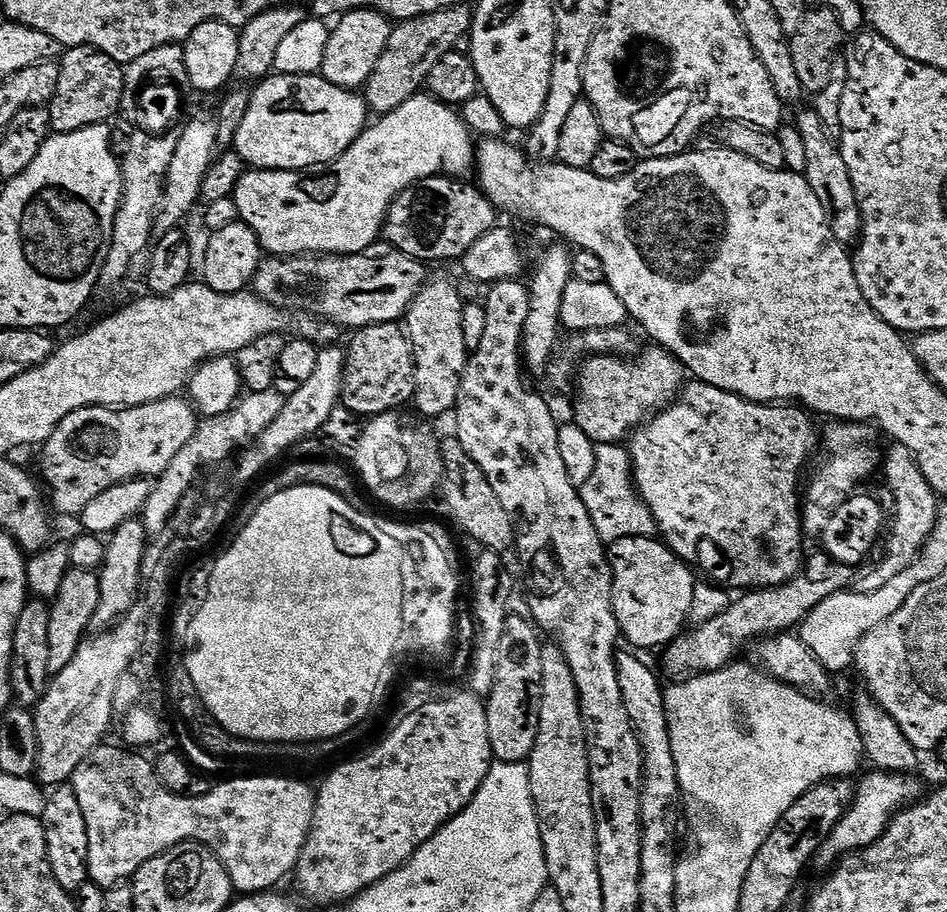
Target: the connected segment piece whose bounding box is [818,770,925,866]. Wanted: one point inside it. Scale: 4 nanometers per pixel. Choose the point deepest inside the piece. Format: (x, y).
(880, 796)

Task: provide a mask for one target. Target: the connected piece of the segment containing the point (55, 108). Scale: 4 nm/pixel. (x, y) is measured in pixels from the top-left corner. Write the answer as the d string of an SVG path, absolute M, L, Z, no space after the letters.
M88 45L67 49L59 57L58 63L58 90L54 90L54 98L48 108L53 133L73 132L86 126L108 124L115 116L117 119L124 93L125 65L114 61L101 49Z

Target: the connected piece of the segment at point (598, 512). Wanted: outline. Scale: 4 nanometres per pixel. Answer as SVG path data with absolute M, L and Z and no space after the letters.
M602 443L596 445L594 472L580 486L580 497L599 538L605 544L613 544L628 537L655 537L658 529L644 500L636 491L632 474L632 460L625 445Z

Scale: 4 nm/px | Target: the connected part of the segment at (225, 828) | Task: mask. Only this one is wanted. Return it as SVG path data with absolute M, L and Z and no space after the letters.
M101 746L95 748L87 758L82 762L82 766L78 766L78 770L74 770L70 787L74 790L74 794L78 794L78 803L82 805L82 815L86 817L86 835L90 838L90 858L88 859L88 878L93 884L99 884L101 888L109 888L115 884L123 884L131 881L136 875L138 869L146 866L146 862L150 862L154 858L158 858L164 852L169 852L174 846L185 842L195 842L197 844L205 844L207 848L212 850L224 864L224 869L230 874L233 889L240 894L263 894L273 891L284 879L291 877L296 870L296 864L300 860L302 850L308 841L308 835L312 829L312 819L316 817L316 792L304 780L291 780L288 776L248 776L245 780L228 780L225 784L217 783L210 794L206 794L202 798L186 798L178 794L170 794L170 790L166 790L166 786L162 786L162 782L156 773L156 765L151 759L147 760L147 755L141 754L136 750L129 750L127 747L108 748L109 746Z

